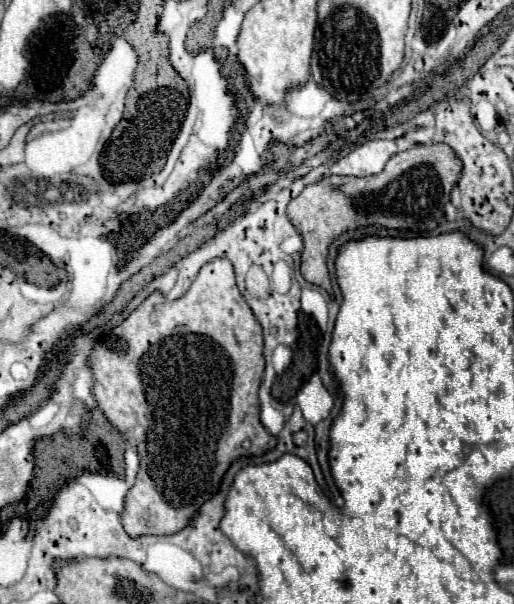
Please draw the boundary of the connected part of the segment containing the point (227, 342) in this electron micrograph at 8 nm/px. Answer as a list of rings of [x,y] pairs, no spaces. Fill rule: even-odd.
[[[215,258],[207,262],[191,288],[177,300],[167,300],[161,292],[147,296],[119,326],[95,340],[89,368],[93,374],[93,398],[123,438],[137,446],[141,458],[137,480],[129,488],[121,512],[121,522],[129,536],[179,532],[189,524],[197,508],[217,492],[233,458],[263,454],[277,444],[277,438],[259,420],[257,390],[265,370],[261,324],[243,300],[229,260]],[[147,390],[153,390],[153,396]]]

